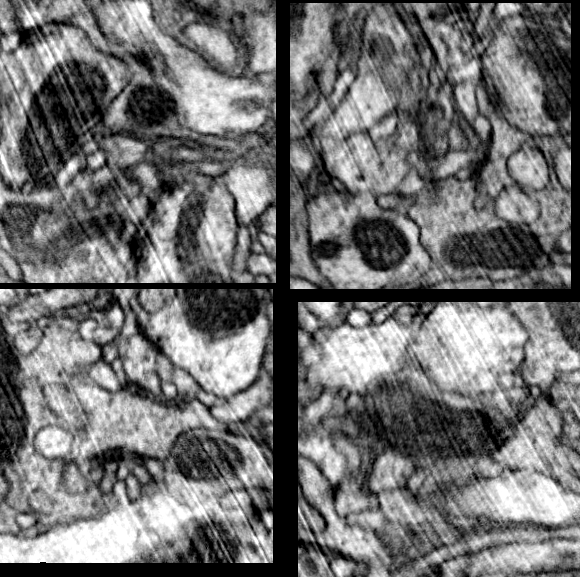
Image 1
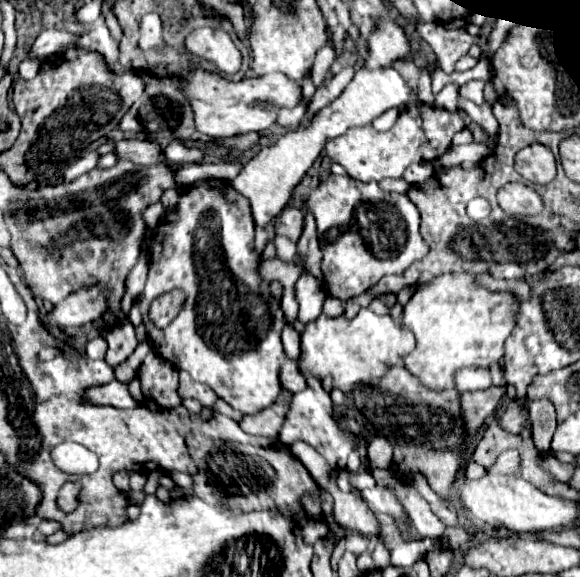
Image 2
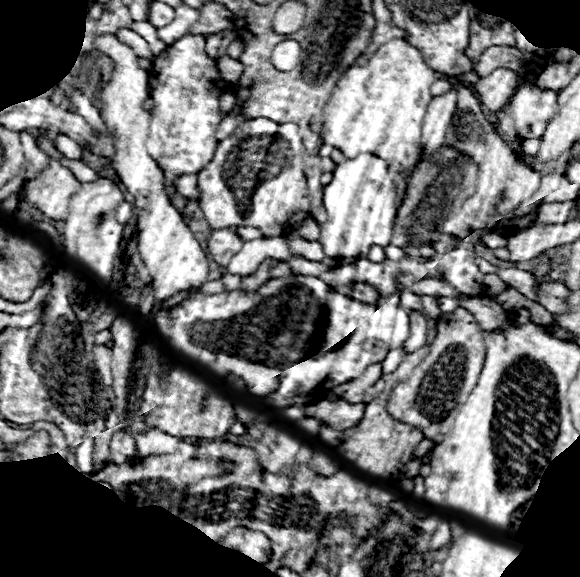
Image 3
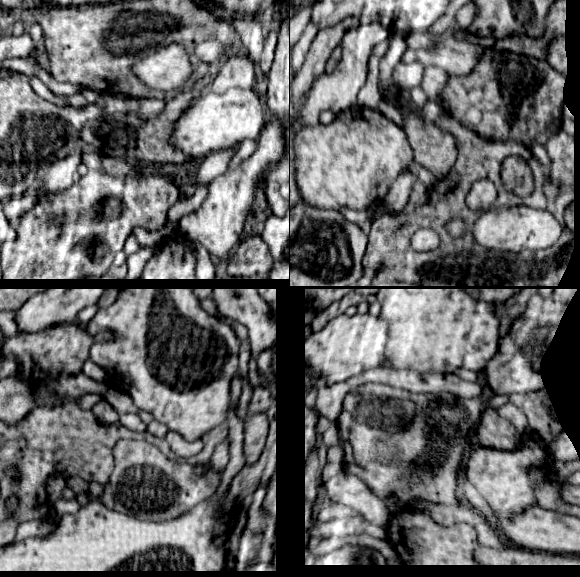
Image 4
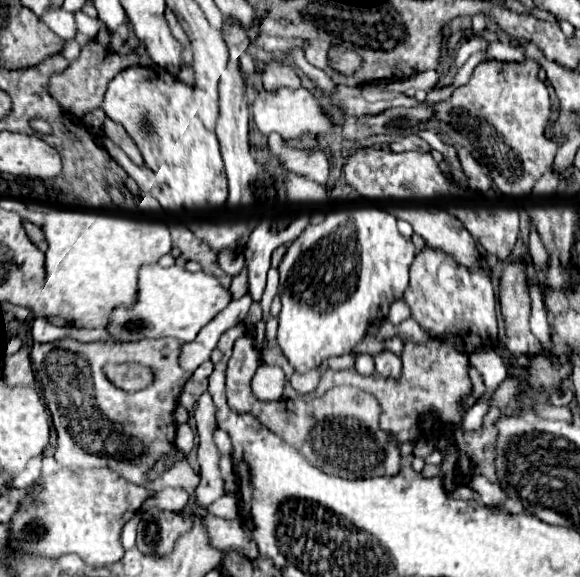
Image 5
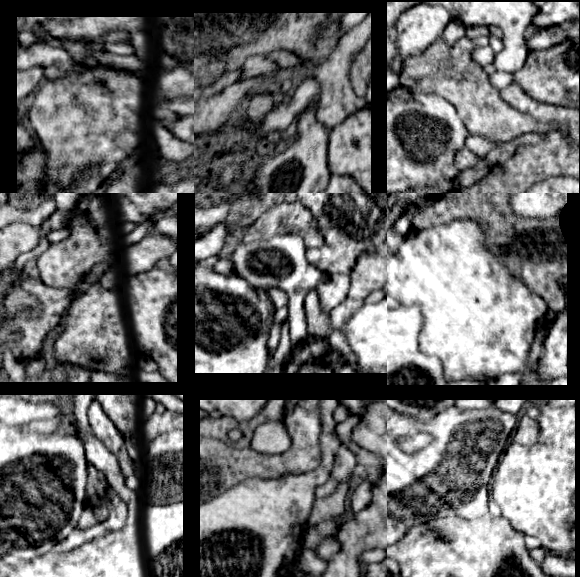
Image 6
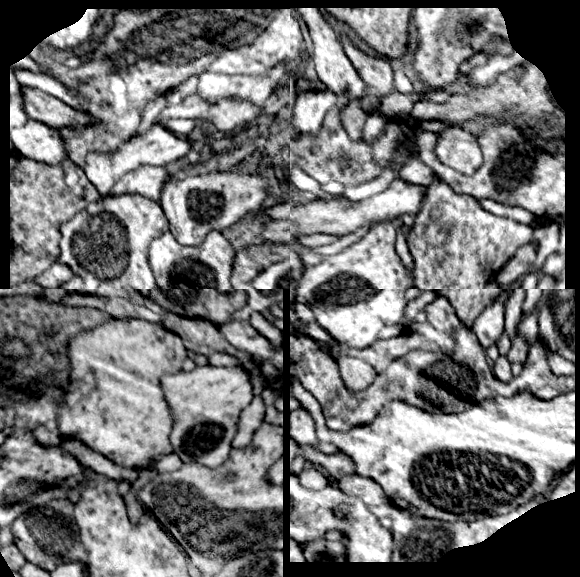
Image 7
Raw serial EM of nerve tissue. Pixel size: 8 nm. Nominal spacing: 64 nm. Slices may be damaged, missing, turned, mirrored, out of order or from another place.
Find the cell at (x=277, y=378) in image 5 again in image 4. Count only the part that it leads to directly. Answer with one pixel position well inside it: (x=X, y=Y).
(x=220, y=460)

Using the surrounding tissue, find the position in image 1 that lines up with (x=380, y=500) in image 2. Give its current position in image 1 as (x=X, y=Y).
(x=382, y=522)

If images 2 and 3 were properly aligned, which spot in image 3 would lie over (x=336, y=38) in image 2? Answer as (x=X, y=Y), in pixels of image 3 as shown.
(x=58, y=124)

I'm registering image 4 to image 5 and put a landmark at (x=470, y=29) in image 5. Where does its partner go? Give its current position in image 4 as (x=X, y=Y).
(x=25, y=42)

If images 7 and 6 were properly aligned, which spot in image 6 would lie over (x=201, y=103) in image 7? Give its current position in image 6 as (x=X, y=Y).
(x=256, y=87)

